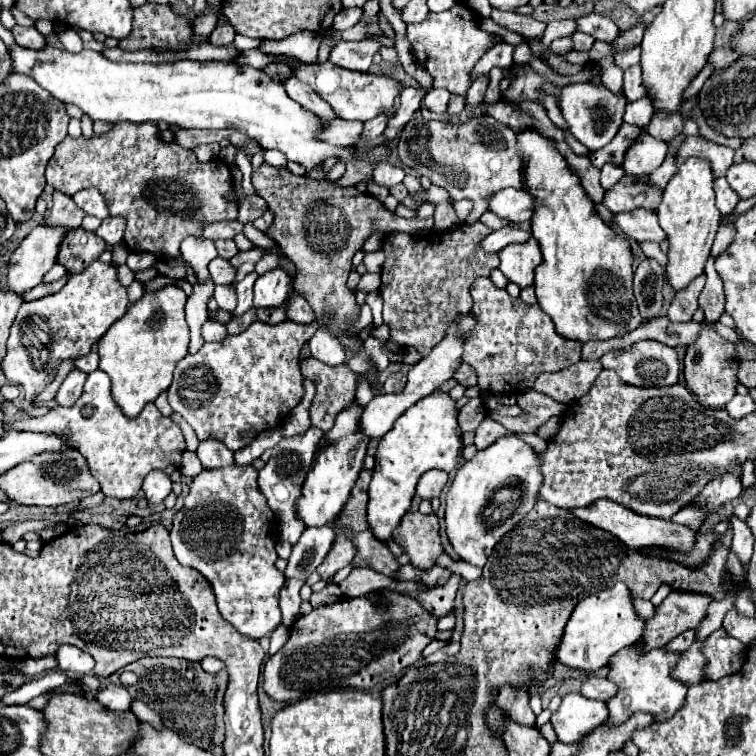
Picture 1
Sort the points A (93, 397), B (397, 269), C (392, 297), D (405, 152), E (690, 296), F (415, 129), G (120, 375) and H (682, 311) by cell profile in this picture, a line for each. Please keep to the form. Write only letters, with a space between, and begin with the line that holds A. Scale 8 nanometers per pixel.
A
B C
D F
E H
G

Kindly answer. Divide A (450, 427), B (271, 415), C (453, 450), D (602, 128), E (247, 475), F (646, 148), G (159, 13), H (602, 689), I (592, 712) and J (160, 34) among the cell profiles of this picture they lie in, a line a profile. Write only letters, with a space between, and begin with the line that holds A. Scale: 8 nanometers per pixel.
A C
B
D
E
F
G J
H
I

